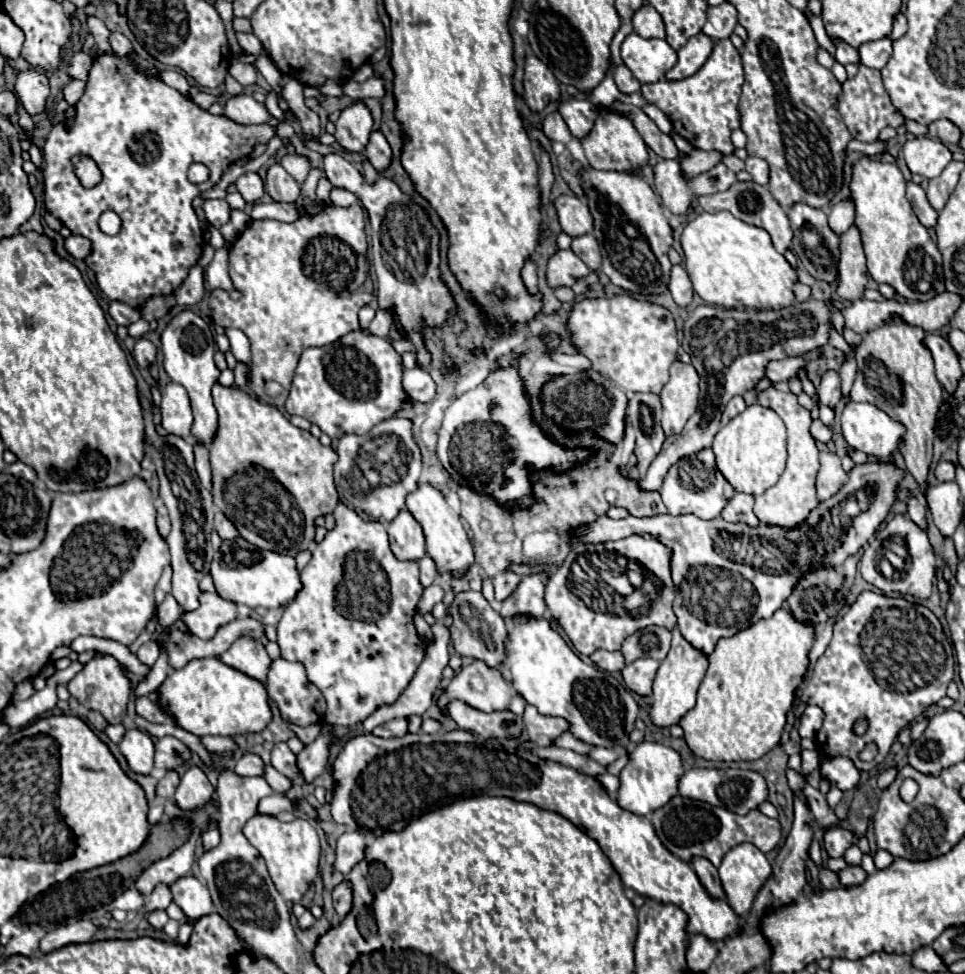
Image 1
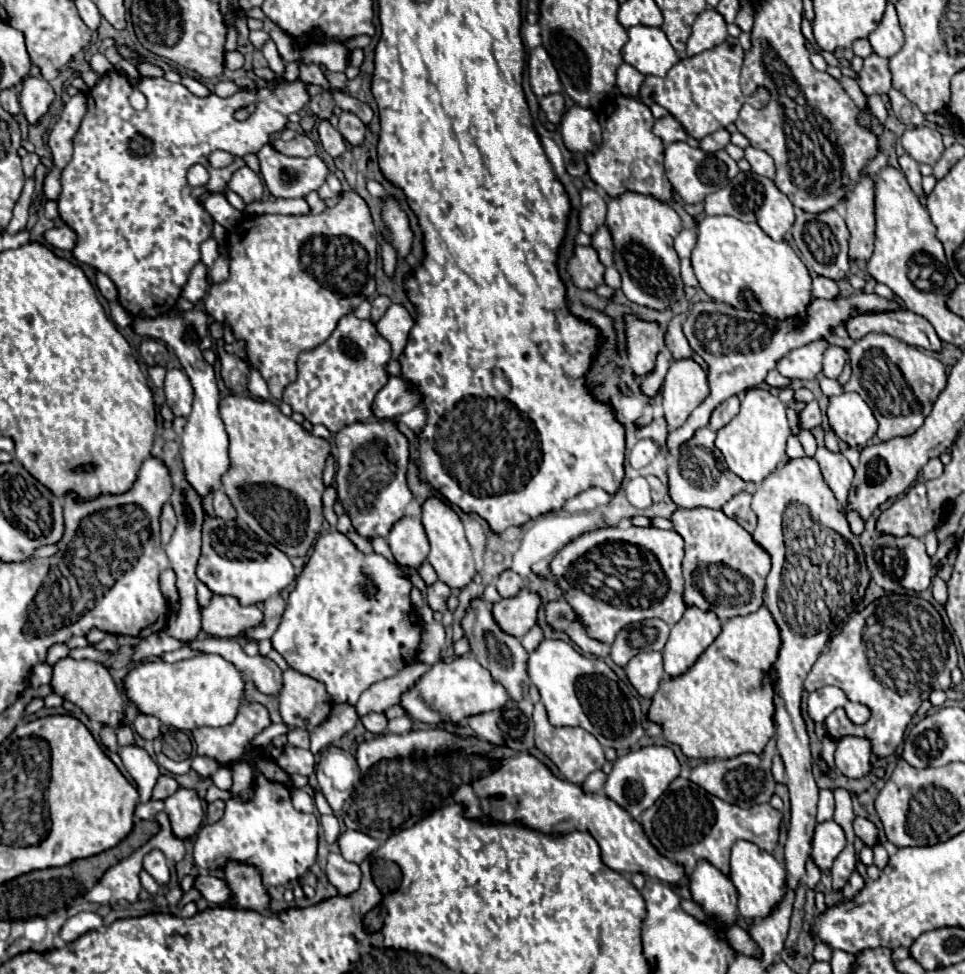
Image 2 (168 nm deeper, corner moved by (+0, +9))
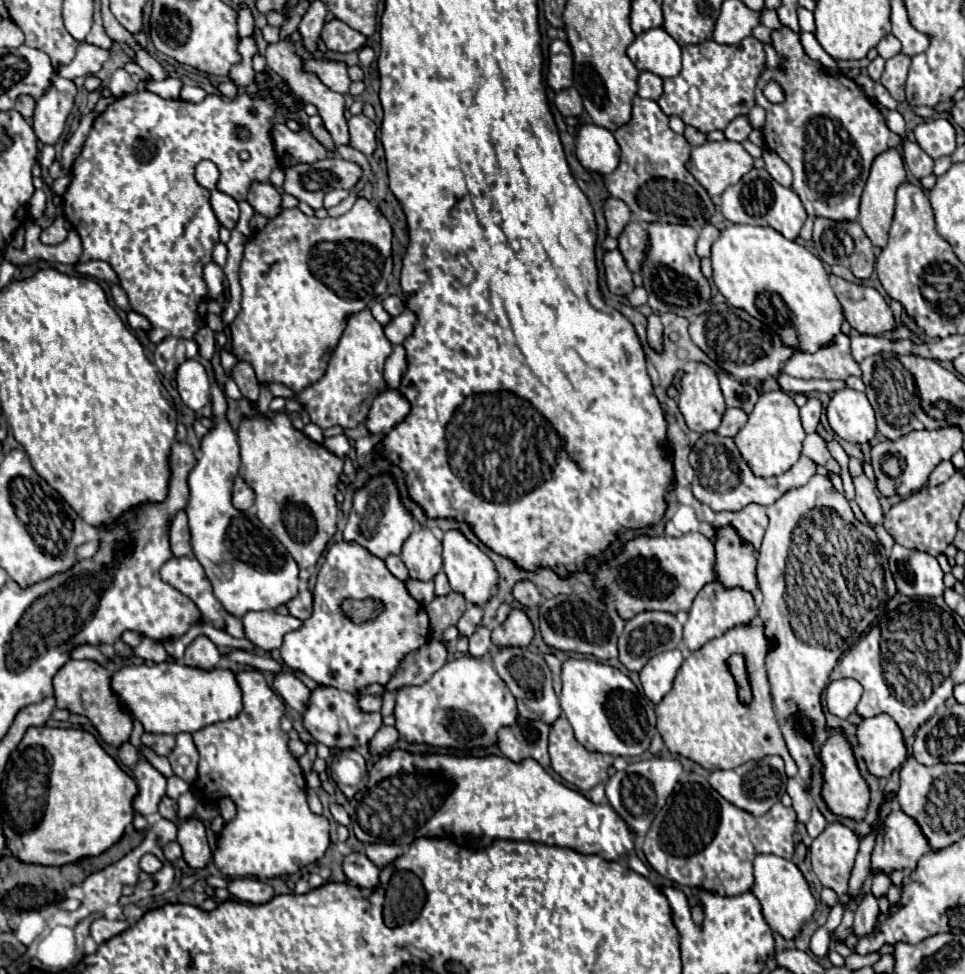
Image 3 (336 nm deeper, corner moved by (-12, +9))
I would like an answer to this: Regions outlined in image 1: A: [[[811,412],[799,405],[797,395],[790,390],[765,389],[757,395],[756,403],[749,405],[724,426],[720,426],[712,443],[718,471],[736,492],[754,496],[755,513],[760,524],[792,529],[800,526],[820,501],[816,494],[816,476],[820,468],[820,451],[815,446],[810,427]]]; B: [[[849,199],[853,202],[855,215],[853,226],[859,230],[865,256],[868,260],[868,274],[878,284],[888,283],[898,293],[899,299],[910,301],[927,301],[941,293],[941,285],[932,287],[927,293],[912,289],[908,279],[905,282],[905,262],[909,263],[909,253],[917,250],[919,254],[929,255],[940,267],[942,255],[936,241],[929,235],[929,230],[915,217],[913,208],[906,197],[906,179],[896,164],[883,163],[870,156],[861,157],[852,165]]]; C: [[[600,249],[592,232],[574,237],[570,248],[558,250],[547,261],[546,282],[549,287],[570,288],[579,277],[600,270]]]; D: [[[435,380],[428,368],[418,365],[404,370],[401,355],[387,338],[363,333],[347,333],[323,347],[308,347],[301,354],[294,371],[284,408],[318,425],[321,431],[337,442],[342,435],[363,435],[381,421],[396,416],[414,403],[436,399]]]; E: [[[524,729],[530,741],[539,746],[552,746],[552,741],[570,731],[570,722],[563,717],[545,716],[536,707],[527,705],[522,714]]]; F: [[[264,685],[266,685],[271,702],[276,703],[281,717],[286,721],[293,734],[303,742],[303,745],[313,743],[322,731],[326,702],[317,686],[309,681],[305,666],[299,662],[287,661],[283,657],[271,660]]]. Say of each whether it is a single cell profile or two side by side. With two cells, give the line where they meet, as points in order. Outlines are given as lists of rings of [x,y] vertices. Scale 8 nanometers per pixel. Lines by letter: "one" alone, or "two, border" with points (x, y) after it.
A: two, border (756, 403), (770, 408), (785, 425), (787, 457), (785, 467), (776, 481), (754, 496)
B: one
C: two, border (570, 247), (580, 259), (592, 271)
D: two, border (404, 370), (401, 378), (402, 387), (414, 402)
E: one
F: two, border (287, 723), (289, 721), (294, 722), (301, 726), (319, 721), (322, 723)

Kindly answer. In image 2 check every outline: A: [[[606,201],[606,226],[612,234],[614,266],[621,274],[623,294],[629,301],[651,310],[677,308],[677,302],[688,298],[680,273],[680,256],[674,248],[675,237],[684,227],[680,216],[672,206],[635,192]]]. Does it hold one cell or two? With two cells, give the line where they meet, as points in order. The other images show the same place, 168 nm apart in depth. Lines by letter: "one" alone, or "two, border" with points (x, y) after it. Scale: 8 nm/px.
A: one

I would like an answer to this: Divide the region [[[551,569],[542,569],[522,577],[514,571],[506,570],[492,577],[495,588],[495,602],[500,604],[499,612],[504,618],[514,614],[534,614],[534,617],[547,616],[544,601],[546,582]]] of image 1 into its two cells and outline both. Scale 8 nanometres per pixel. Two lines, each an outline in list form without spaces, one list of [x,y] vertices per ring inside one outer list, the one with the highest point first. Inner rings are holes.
[[[542,569],[536,573],[522,577],[515,591],[500,603],[499,612],[504,618],[510,618],[514,614],[534,614],[534,617],[547,616],[544,601],[546,582],[551,574],[551,569]]]
[[[508,569],[495,574],[494,577],[492,577],[492,584],[495,588],[495,602],[500,604],[503,600],[507,599],[507,597],[515,591],[515,588],[519,585],[521,579],[522,576]]]

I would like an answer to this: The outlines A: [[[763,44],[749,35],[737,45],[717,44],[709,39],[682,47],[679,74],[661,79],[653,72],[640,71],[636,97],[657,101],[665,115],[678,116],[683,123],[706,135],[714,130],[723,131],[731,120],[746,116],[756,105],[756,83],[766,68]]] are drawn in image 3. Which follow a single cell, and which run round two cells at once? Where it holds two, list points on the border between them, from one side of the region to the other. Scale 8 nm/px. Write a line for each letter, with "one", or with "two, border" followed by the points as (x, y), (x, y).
A: two, border (662, 79), (662, 91), (655, 100)

